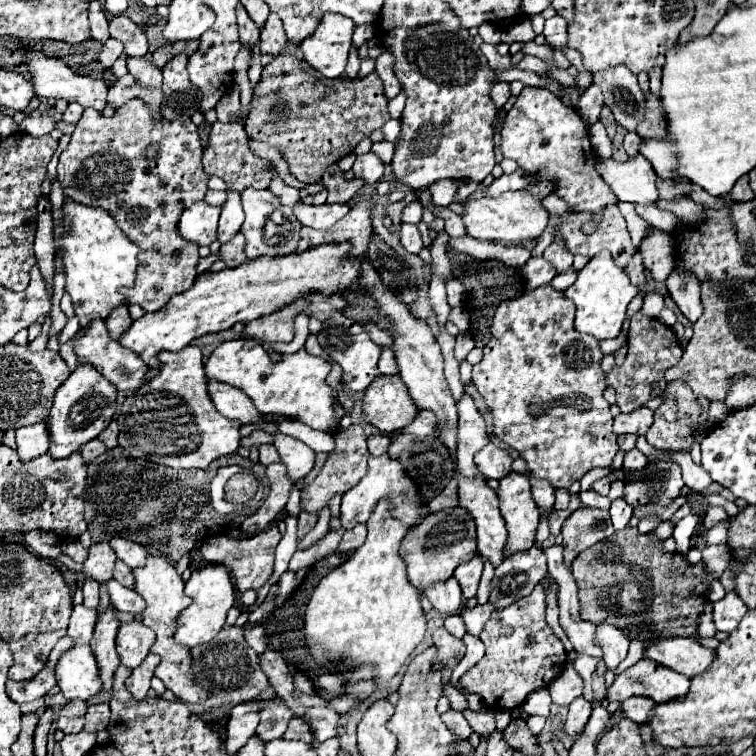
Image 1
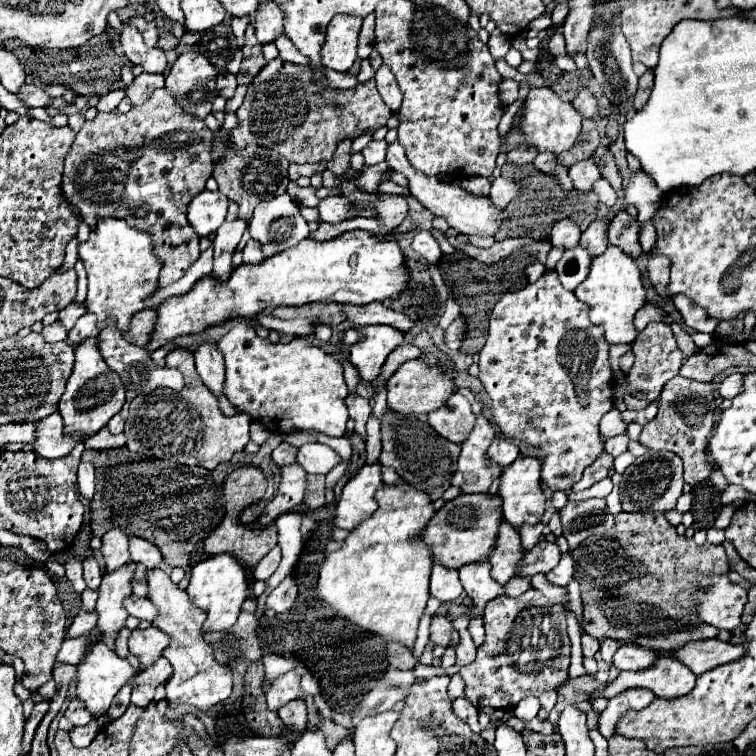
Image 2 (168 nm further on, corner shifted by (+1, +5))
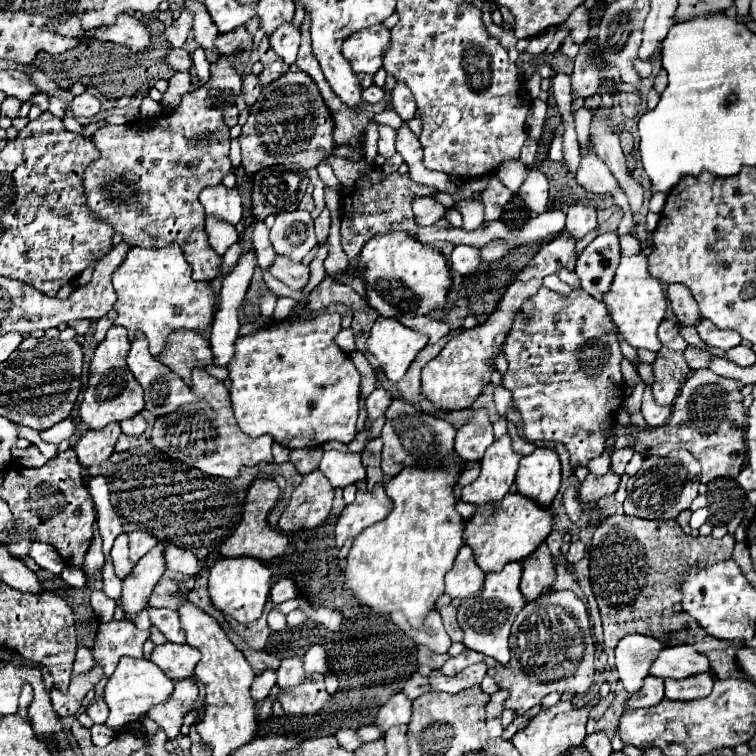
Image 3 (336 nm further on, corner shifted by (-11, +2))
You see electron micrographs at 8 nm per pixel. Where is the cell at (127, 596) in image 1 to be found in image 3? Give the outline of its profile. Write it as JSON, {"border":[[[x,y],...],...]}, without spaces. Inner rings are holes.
{"border":[[[148,606],[148,616],[150,622],[170,640],[176,644],[184,642],[184,634],[180,632],[180,622],[178,622],[178,612],[176,610],[168,610],[168,608],[154,608]]]}

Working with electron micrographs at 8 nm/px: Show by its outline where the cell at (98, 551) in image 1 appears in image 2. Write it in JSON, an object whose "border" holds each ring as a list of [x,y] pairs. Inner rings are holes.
{"border":[[[110,529],[102,537],[102,555],[106,559],[106,571],[114,571],[130,561],[128,535],[122,529]]]}

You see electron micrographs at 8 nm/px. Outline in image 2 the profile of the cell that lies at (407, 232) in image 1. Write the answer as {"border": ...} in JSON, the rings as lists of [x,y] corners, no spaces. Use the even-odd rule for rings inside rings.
{"border":[[[418,231],[416,237],[414,237],[414,243],[412,243],[414,251],[418,251],[420,255],[424,255],[424,259],[432,265],[436,265],[442,257],[442,249],[438,245],[438,241],[428,233],[428,231]]]}

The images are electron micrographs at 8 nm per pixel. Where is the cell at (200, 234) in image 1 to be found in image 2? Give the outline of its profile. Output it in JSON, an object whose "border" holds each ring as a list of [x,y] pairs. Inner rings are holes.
{"border":[[[202,191],[188,205],[188,221],[200,237],[212,235],[224,223],[226,213],[228,197],[220,191]]]}

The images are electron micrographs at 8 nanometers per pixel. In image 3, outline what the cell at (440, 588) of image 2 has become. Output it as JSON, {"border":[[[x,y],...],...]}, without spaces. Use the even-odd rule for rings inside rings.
{"border":[[[462,546],[452,570],[446,574],[446,594],[450,598],[470,598],[484,584],[484,572],[476,568],[472,560],[472,550]]]}

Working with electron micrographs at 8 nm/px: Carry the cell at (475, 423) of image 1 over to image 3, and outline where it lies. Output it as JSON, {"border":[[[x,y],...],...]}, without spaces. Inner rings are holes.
{"border":[[[510,434],[496,438],[480,460],[480,476],[462,488],[460,498],[472,504],[498,502],[508,492],[518,470],[520,456],[510,448]]]}

